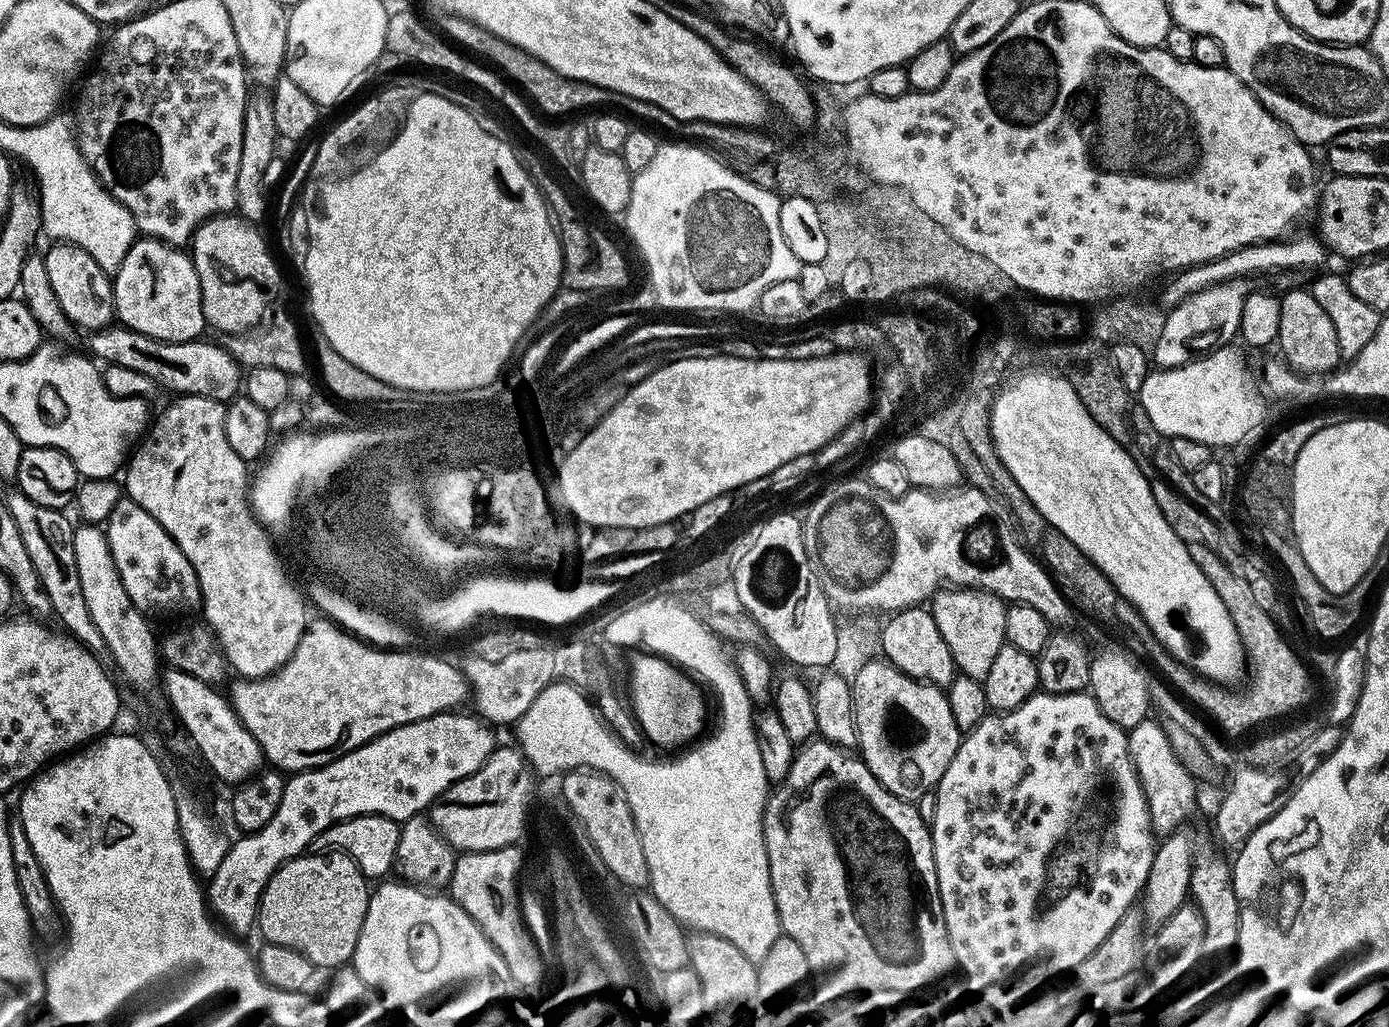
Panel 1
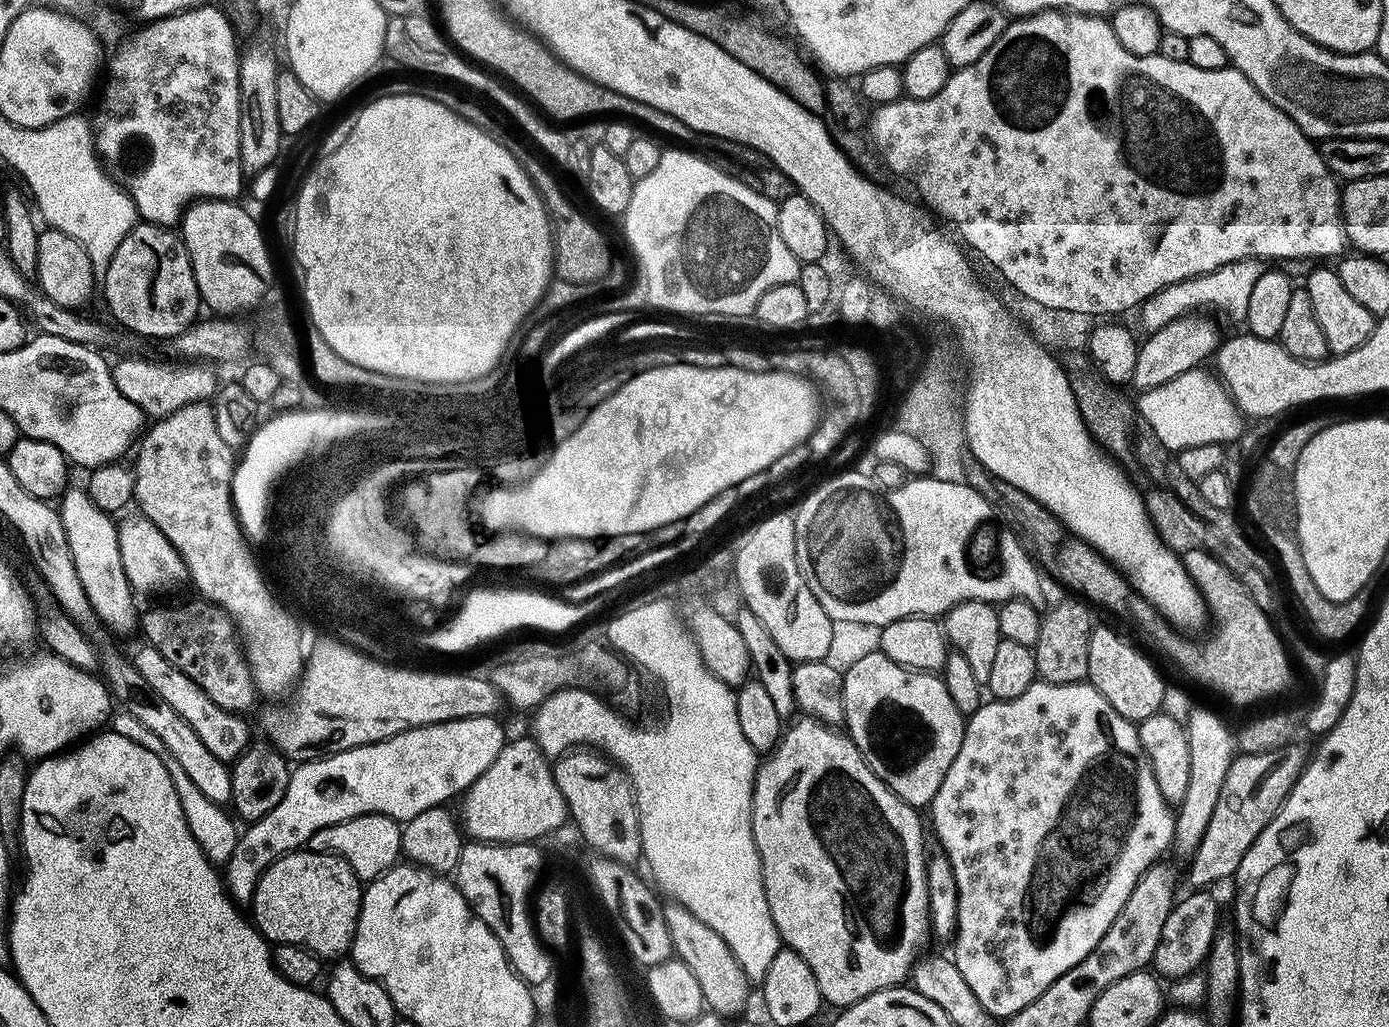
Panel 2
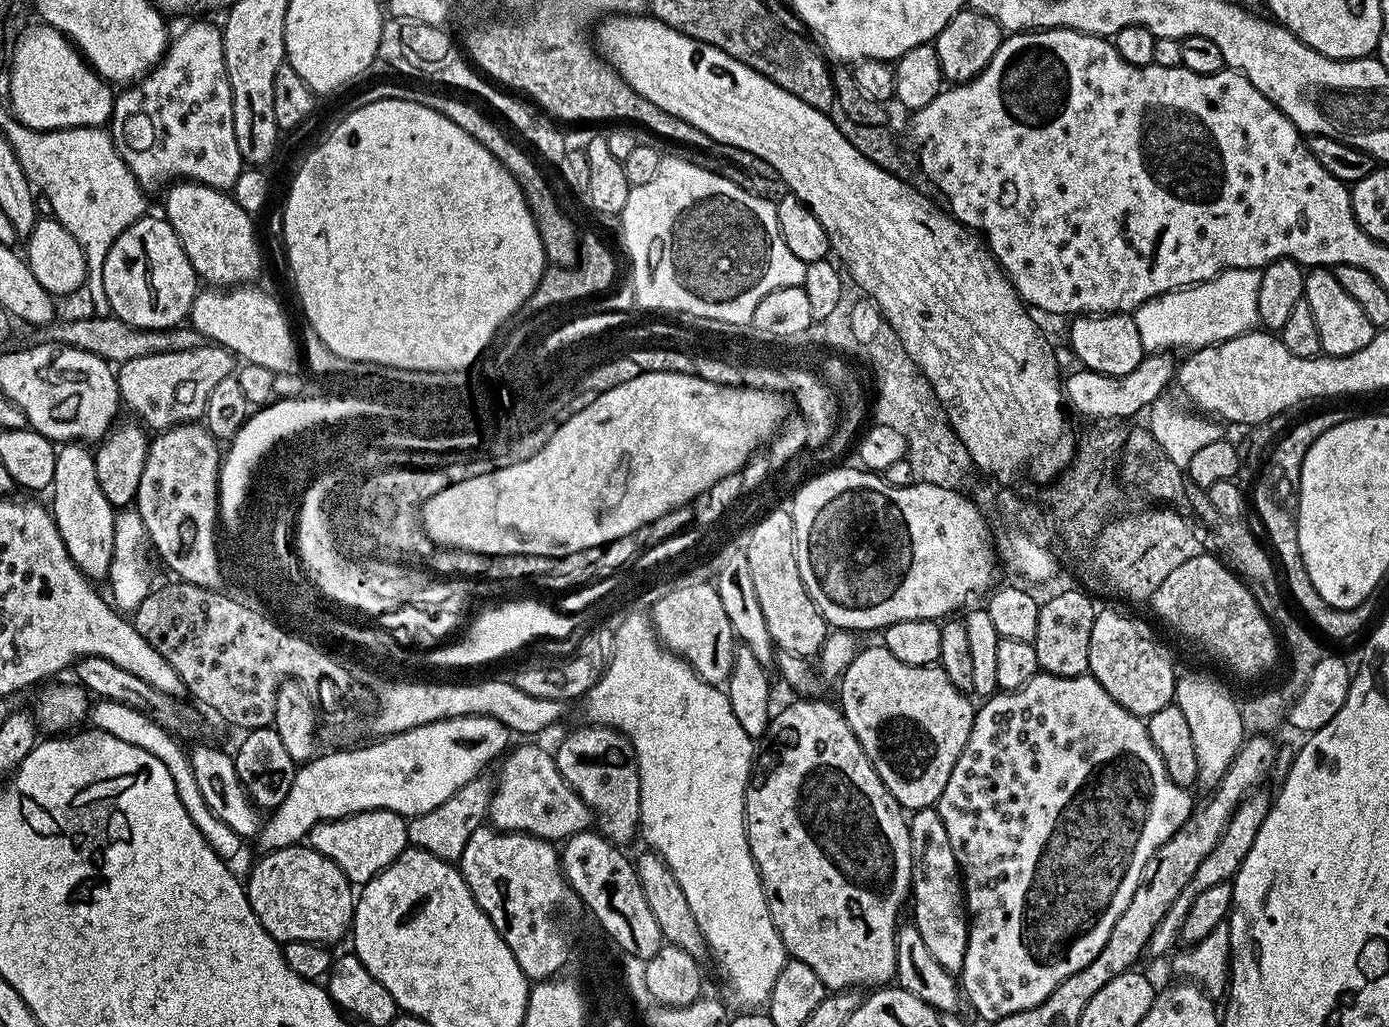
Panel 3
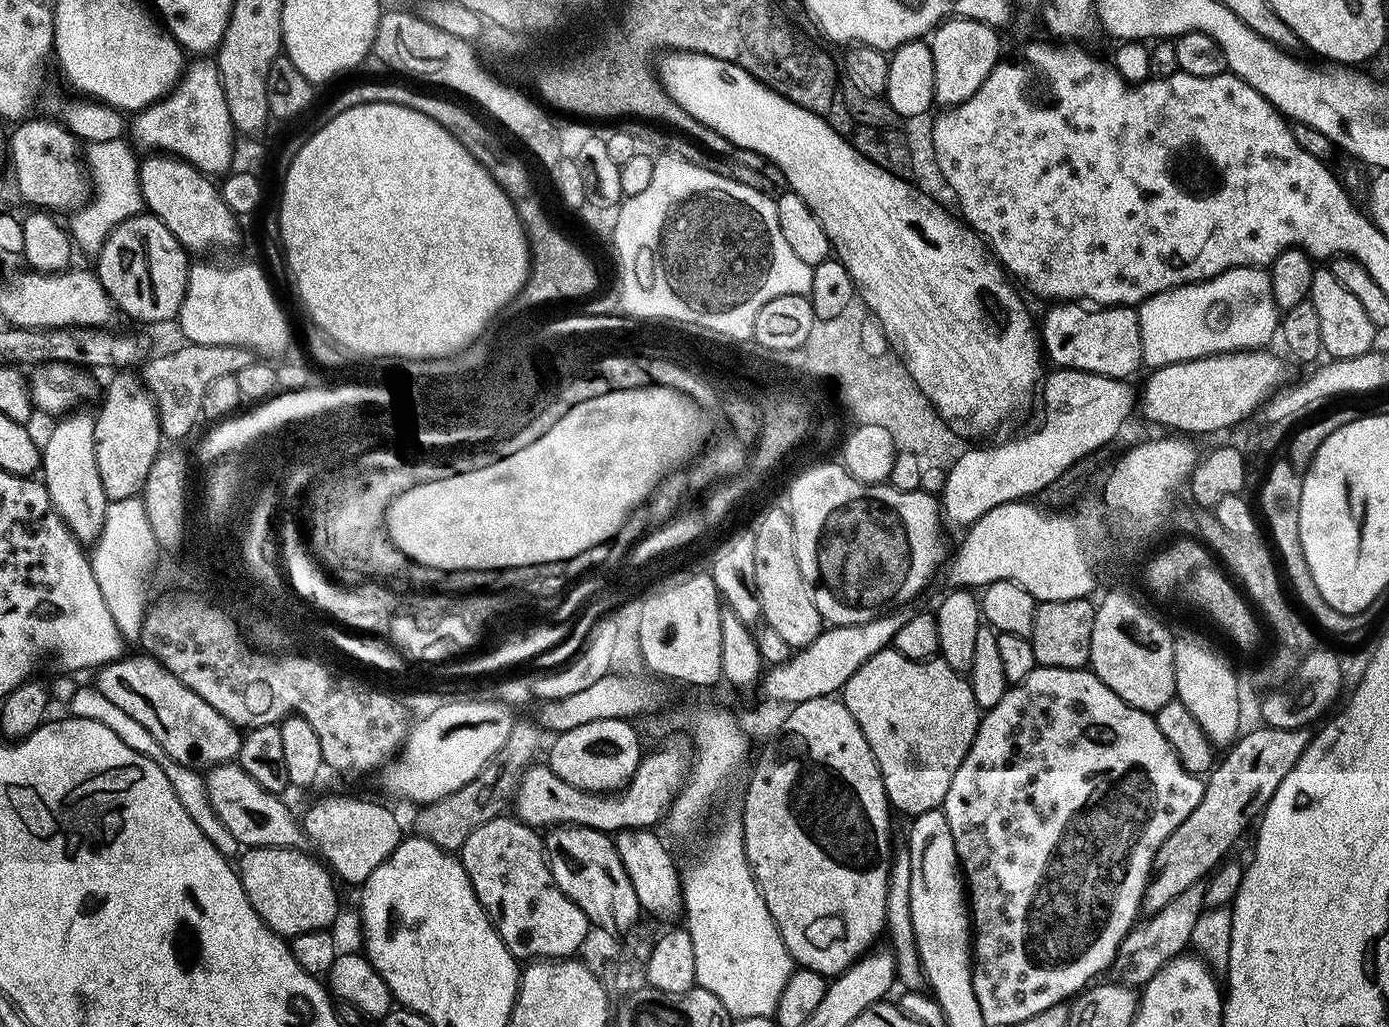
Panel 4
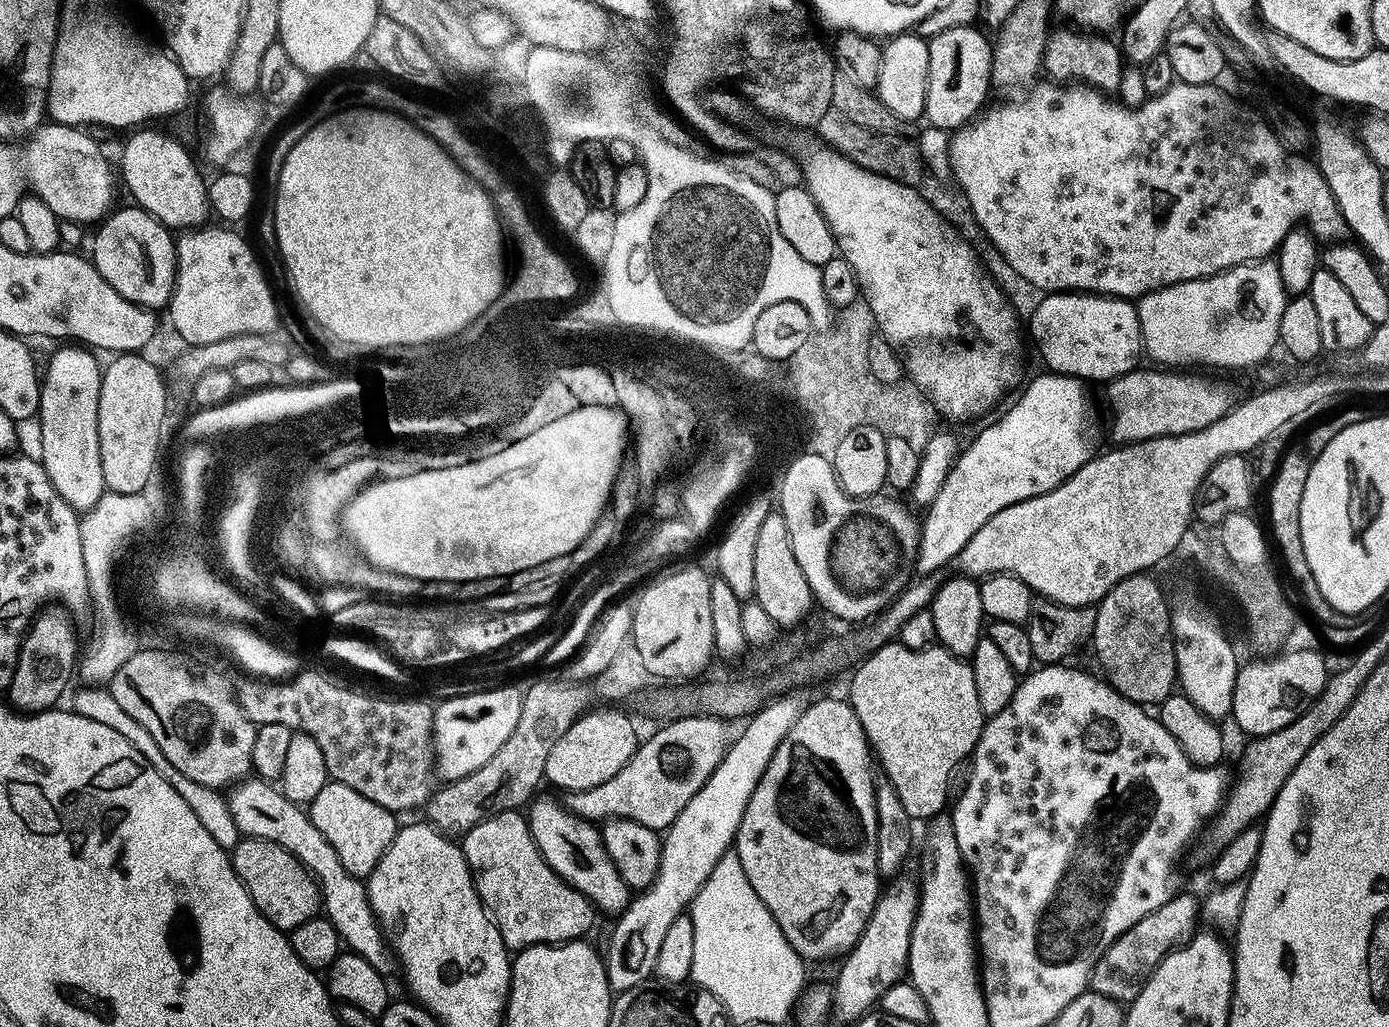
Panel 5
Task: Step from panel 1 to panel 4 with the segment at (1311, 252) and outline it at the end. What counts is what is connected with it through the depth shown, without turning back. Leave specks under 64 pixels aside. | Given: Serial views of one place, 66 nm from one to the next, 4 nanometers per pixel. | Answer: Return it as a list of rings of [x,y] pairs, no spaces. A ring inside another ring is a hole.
[[[1260,266],[1228,268],[1210,280],[1154,294],[1139,305],[1138,315],[1143,363],[1149,369],[1223,352],[1260,350],[1268,346],[1278,332],[1278,309],[1270,278]]]

